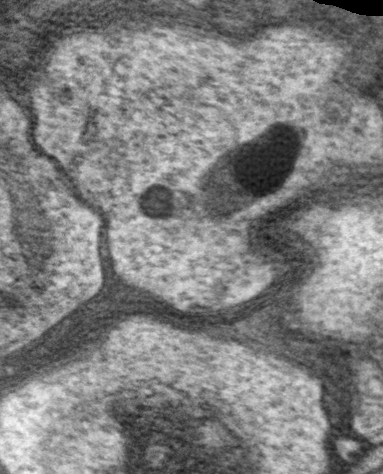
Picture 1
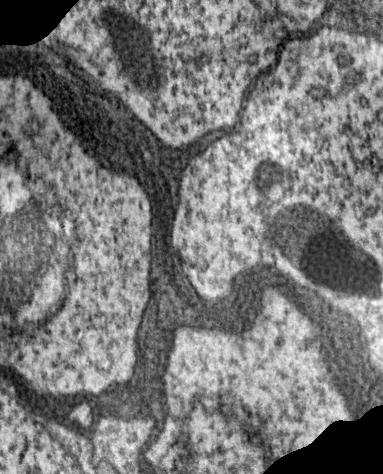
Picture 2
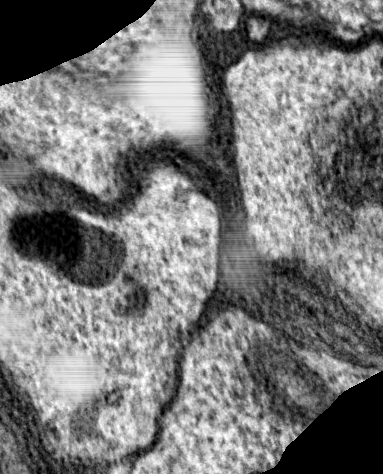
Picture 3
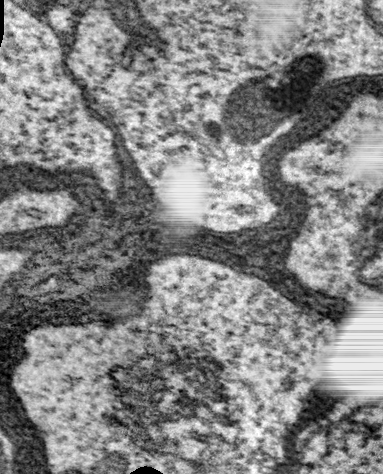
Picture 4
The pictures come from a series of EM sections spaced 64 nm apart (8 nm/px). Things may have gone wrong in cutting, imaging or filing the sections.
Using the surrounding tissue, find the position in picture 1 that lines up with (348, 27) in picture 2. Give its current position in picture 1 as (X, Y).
(37, 86)

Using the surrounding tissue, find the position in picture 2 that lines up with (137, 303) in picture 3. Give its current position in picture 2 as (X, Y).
(269, 174)

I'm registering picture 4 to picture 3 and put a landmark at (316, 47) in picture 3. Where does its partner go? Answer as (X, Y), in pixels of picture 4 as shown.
(309, 406)

